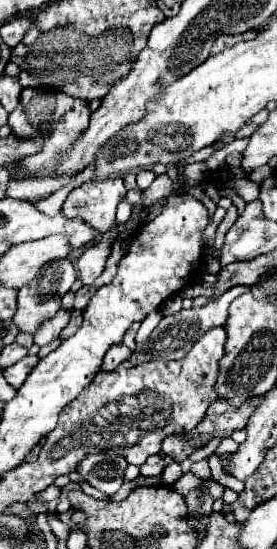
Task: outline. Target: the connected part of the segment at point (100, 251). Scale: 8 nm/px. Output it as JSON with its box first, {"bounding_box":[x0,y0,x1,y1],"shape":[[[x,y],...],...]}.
{"bounding_box":[75,231,115,285],"shape":[[[109,231],[109,241],[99,241],[81,253],[75,265],[77,265],[79,279],[83,281],[83,285],[91,285],[101,275],[113,241],[115,241],[115,233]]]}

